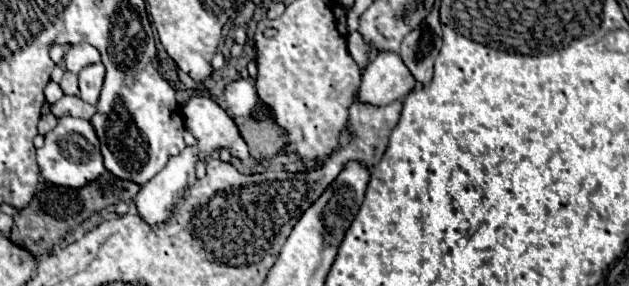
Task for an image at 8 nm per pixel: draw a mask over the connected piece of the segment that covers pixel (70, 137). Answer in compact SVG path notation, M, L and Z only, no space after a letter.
M64 116L60 118L58 126L50 130L44 138L46 138L44 146L36 150L36 160L44 180L64 188L78 188L86 186L86 182L94 182L94 178L98 178L98 174L106 170L100 152L100 140L98 134L94 134L94 126L90 124L90 120Z

